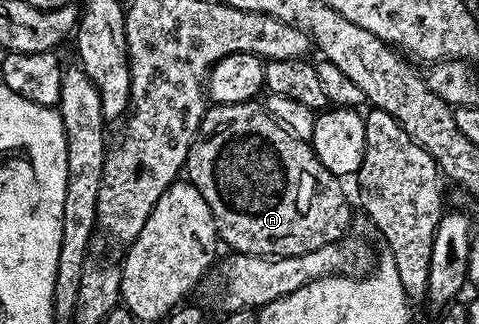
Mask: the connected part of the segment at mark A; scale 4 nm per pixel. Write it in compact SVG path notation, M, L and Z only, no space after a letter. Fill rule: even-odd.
M259 101L250 103L217 103L208 106L203 120L199 126L199 131L195 135L193 145L187 154L187 165L185 168L186 178L201 193L201 197L209 205L212 210L212 217L218 227L218 238L228 243L230 250L235 253L247 255L260 255L268 257L278 257L286 255L299 255L309 253L318 247L325 246L326 243L338 243L344 238L343 223L347 223L351 219L351 207L347 204L347 195L343 192L340 180L333 173L329 173L329 169L325 169L325 165L321 165L321 161L317 157L317 153L311 148L310 142L305 139L299 139L293 133L289 133L289 129L278 119L270 110L267 111L259 104Z

